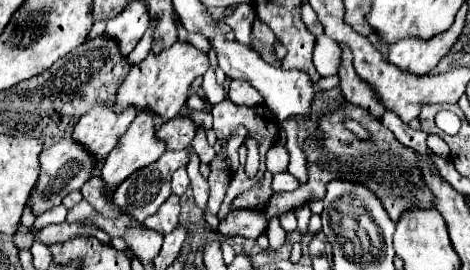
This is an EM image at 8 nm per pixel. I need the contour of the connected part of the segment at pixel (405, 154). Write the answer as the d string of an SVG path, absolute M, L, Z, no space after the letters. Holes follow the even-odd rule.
M344 103L338 109L332 111L322 111L316 117L316 133L314 139L304 141L304 157L306 157L306 169L308 169L308 181L302 183L298 189L290 193L272 193L264 209L234 209L228 213L228 217L220 223L220 233L222 235L242 235L242 237L260 237L266 231L266 225L270 223L272 217L280 217L286 211L298 209L300 205L312 201L312 199L324 199L326 195L326 185L332 179L344 179L344 181L354 181L370 189L390 215L394 223L400 221L400 217L410 211L412 207L418 209L436 209L434 203L434 193L430 187L424 183L422 175L422 165L428 165L434 175L438 175L436 165L432 163L434 153L418 153L412 147L402 145L390 129L386 129L374 115L370 115L366 109ZM346 119L358 121L370 135L370 139L358 139L346 125Z

